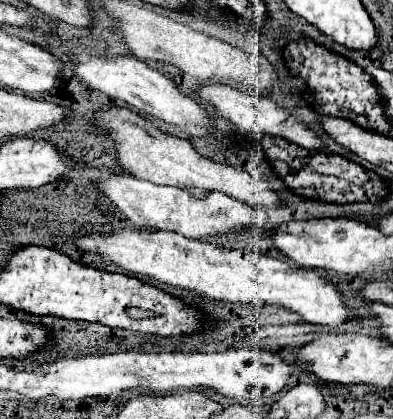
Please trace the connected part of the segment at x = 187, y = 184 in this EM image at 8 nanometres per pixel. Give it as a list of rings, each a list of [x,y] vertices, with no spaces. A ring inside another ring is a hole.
[[[106,107],[104,111],[94,113],[94,117],[102,129],[110,131],[110,137],[114,139],[114,145],[118,149],[118,161],[138,179],[150,181],[154,185],[174,185],[174,187],[190,191],[198,199],[206,197],[210,191],[222,191],[250,205],[252,209],[266,209],[266,205],[276,209],[284,205],[284,199],[278,195],[278,191],[288,189],[288,187],[278,177],[262,181],[262,179],[250,177],[246,171],[236,169],[228,163],[210,161],[198,155],[190,141],[156,129],[148,119],[142,119],[140,115],[128,109]]]

